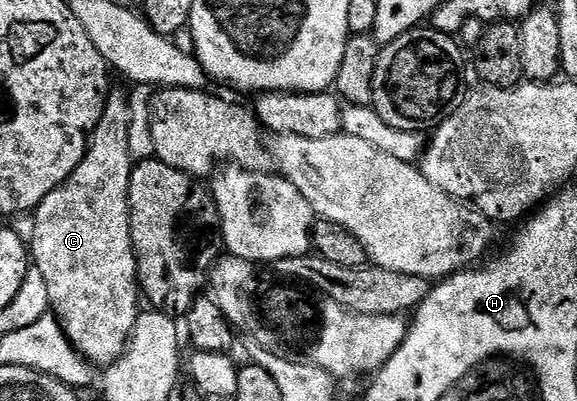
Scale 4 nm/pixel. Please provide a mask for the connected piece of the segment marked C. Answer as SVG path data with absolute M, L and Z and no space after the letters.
M113 88L108 94L108 102L102 111L102 119L98 119L98 127L88 138L88 150L84 152L84 162L46 199L42 199L40 206L34 210L34 235L30 242L31 264L40 272L42 279L46 279L46 295L50 313L59 321L62 331L69 339L69 343L85 358L96 367L107 367L114 364L124 354L128 341L132 338L135 329L135 321L142 312L142 294L136 276L136 252L132 246L132 228L130 227L130 215L128 214L128 192L130 191L130 175L132 174L133 159L130 153L130 142L128 132L131 123L131 103L129 94L120 89Z

